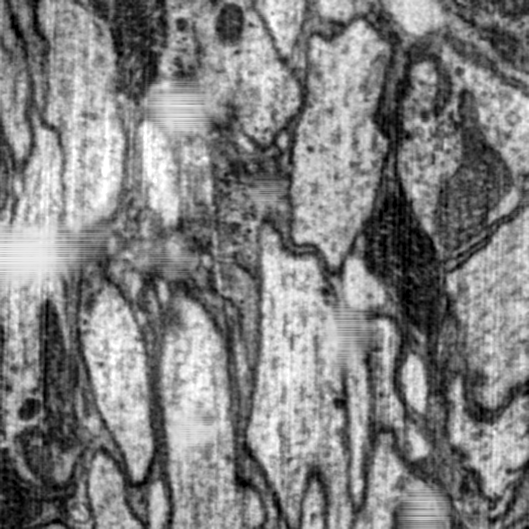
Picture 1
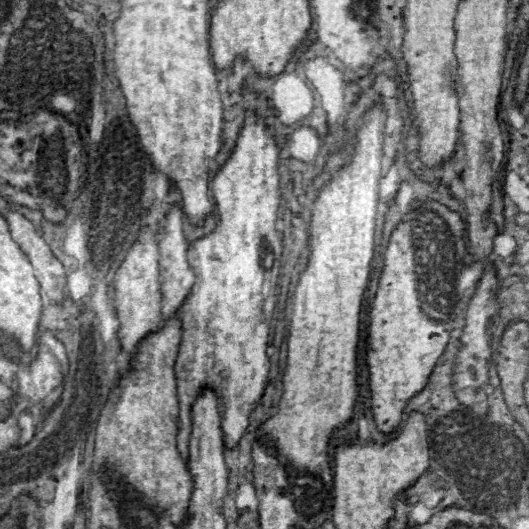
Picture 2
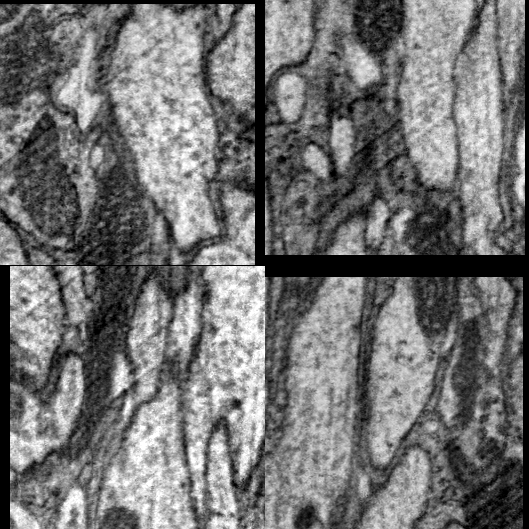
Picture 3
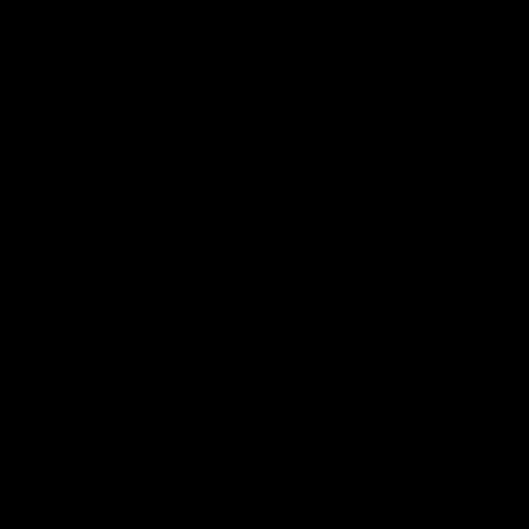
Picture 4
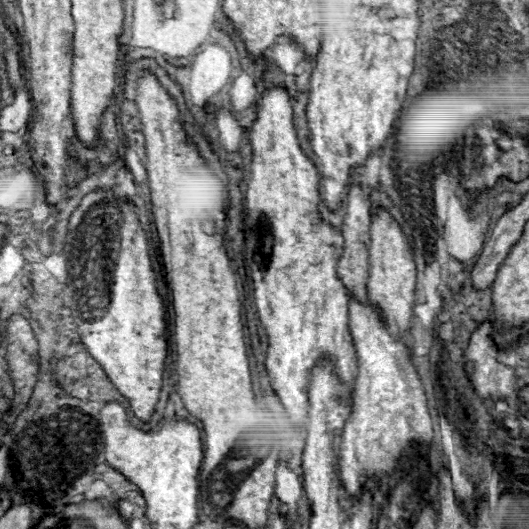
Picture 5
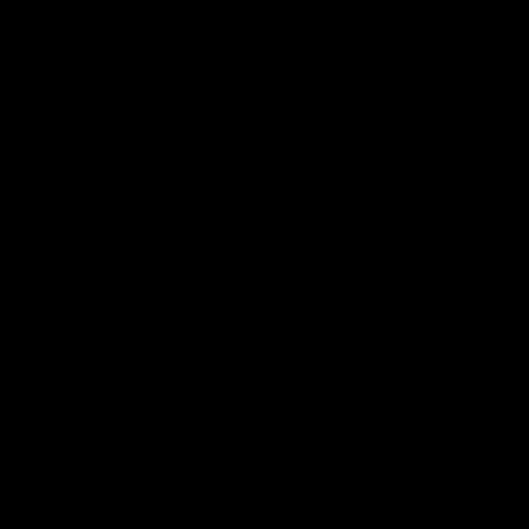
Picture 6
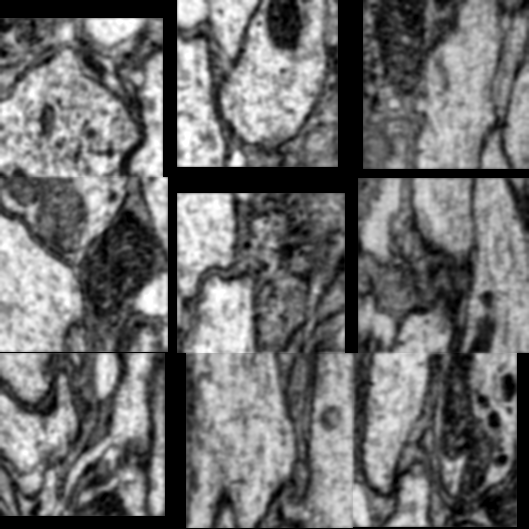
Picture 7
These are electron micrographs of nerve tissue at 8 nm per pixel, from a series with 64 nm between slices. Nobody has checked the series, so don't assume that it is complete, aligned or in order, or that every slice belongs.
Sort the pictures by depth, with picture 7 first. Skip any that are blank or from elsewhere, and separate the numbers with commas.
7, 1, 3, 2, 5

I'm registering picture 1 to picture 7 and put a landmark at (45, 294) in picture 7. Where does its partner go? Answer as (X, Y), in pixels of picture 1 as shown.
(474, 295)

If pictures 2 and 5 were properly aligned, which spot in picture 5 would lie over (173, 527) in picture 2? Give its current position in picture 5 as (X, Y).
(355, 527)

